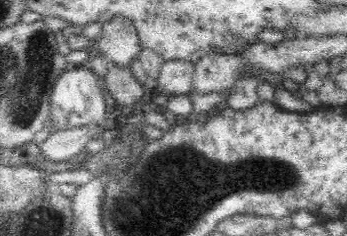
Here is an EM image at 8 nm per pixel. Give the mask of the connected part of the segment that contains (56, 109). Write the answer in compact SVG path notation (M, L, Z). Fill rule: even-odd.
M79 65L76 69L64 70L53 85L50 96L50 115L53 118L55 130L103 124L106 121L106 102L103 93L98 77L86 66Z

